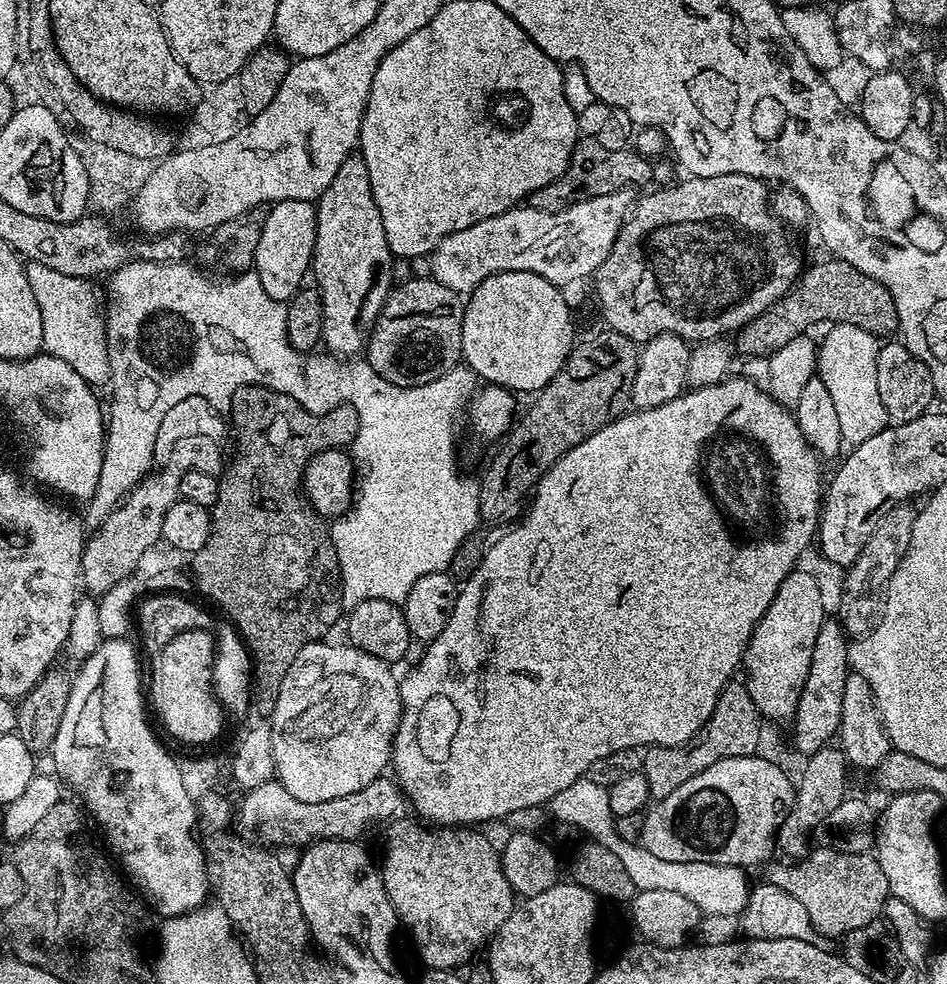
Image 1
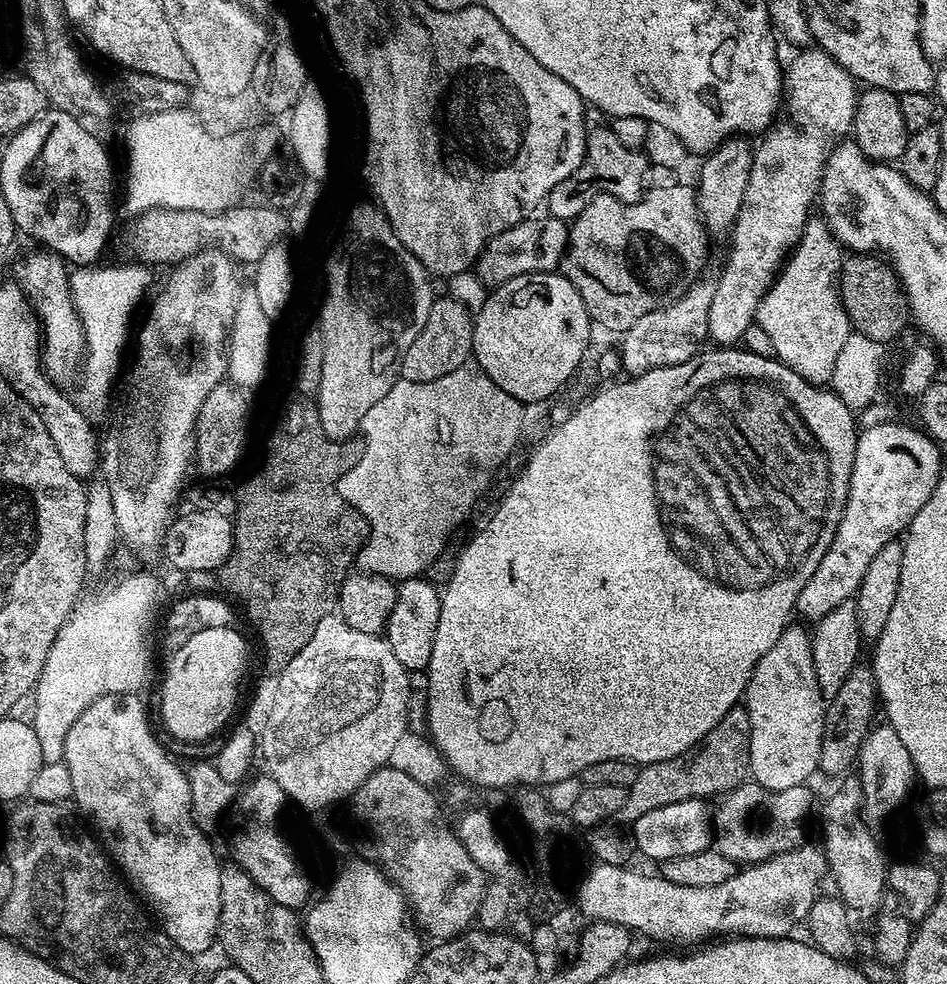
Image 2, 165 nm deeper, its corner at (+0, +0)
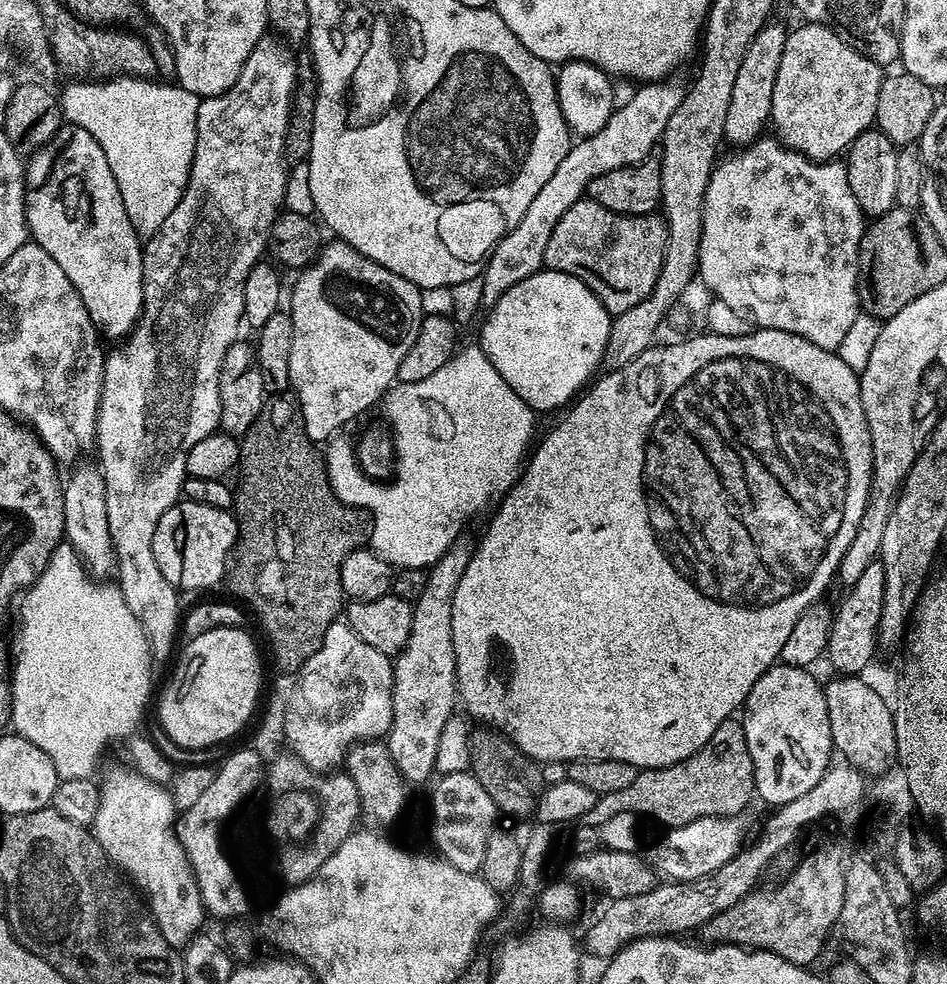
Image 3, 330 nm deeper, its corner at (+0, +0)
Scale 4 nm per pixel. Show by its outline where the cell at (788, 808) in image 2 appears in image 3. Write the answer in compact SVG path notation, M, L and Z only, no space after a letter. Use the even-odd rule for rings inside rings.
M706 815L694 822L667 829L664 836L645 853L645 860L656 874L673 883L697 881L716 873L747 845L746 826L740 816Z

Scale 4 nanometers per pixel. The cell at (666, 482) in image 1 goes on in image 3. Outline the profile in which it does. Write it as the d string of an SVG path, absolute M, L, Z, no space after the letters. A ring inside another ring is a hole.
M756 328L747 336L703 335L692 336L689 340L680 340L677 344L662 345L661 343L659 346L648 348L642 354L638 354L634 362L607 371L604 377L601 375L567 409L568 417L557 428L550 429L540 445L539 443L535 445L526 467L521 471L519 480L512 485L509 492L504 493L499 501L500 509L493 514L492 521L489 522L488 529L480 540L480 545L478 543L475 545L470 566L466 566L466 574L462 574L458 582L458 590L454 590L452 629L454 630L456 691L459 703L470 715L477 716L481 725L495 729L507 737L525 756L535 762L563 764L573 760L617 760L630 762L638 770L643 770L665 768L674 762L682 762L690 758L690 754L694 754L702 746L706 746L706 742L710 742L710 734L714 734L714 730L718 730L718 726L722 726L722 722L735 713L732 712L735 708L736 711L743 709L745 698L750 694L750 690L754 690L754 682L758 682L758 678L762 678L762 674L766 674L766 670L779 661L782 646L786 646L786 638L790 638L790 630L794 630L794 625L798 622L798 618L802 618L804 611L823 597L820 595L827 590L828 583L839 573L842 554L846 554L850 542L854 542L858 522L862 522L862 514L868 505L868 491L872 481L872 443L866 414L862 410L858 373L850 370L846 362L842 362L839 351L814 346L814 342L798 334L790 334L786 330Z

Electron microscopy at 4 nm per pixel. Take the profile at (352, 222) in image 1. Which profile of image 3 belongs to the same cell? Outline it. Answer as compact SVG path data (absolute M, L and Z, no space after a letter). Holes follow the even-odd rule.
M336 238L331 242L333 244L325 243L316 256L316 260L297 275L300 277L297 278L296 285L292 288L292 305L290 305L294 322L294 346L290 350L290 388L293 393L296 391L294 396L300 405L304 429L313 442L330 439L343 424L350 423L355 416L362 415L367 408L372 408L375 404L377 407L383 401L389 389L397 383L398 366L402 366L402 358L406 358L410 346L414 346L420 324L425 317L422 306L422 290L414 282L402 278L402 274L394 274L390 270L386 270L386 266L382 266L378 262L366 258L345 240Z

